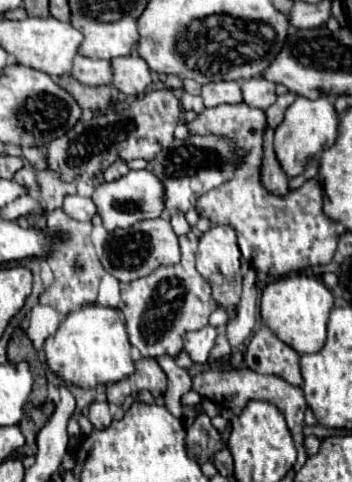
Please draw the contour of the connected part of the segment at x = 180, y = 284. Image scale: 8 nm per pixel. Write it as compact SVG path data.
M193 231L179 237L181 261L175 265L161 267L149 277L121 283L121 303L119 309L125 317L125 327L131 345L135 345L143 357L159 357L177 353L183 349L181 335L185 331L195 331L207 325L211 311L218 308L213 297L209 297L209 283L195 269L197 235Z

